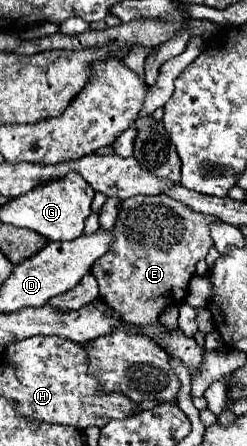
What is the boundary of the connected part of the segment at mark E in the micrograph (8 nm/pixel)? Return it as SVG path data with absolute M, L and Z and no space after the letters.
M136 195L132 201L122 201L118 219L114 223L114 235L116 241L110 245L108 253L104 253L98 261L92 265L92 275L96 277L100 285L100 299L110 305L112 309L122 313L122 319L126 323L132 323L136 327L156 325L158 315L170 307L178 305L186 293L188 293L188 281L196 273L196 261L204 259L208 249L214 245L210 237L210 223L218 221L216 217L202 215L192 211L190 207L178 203L172 197L166 195Z

